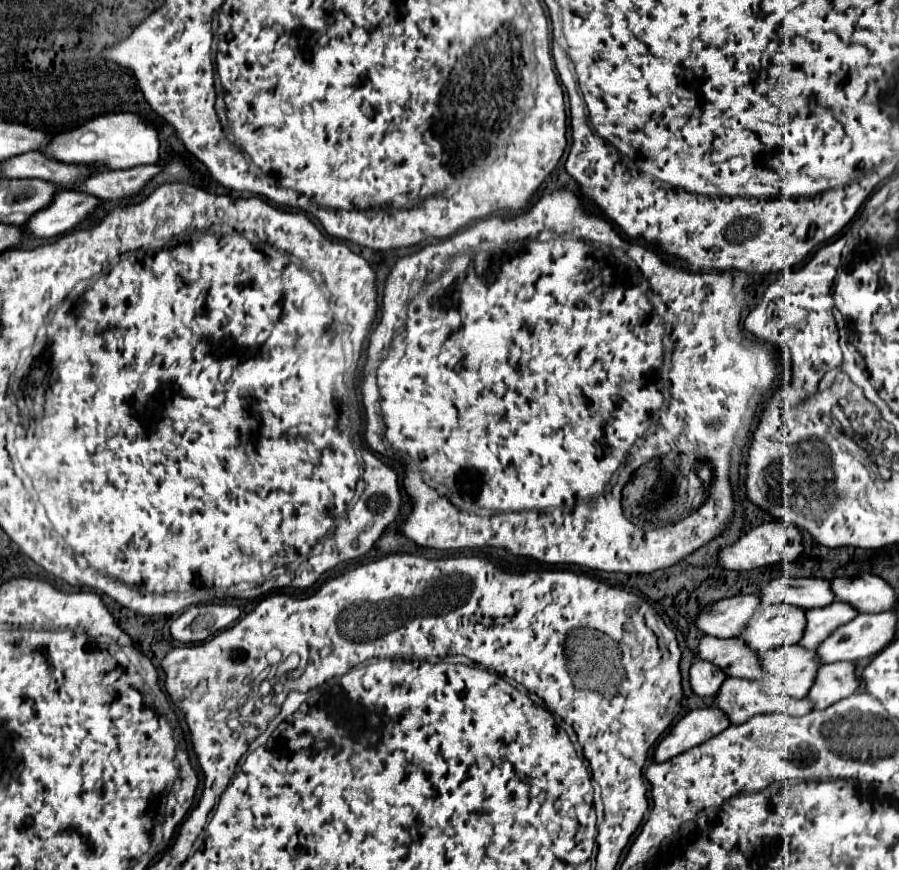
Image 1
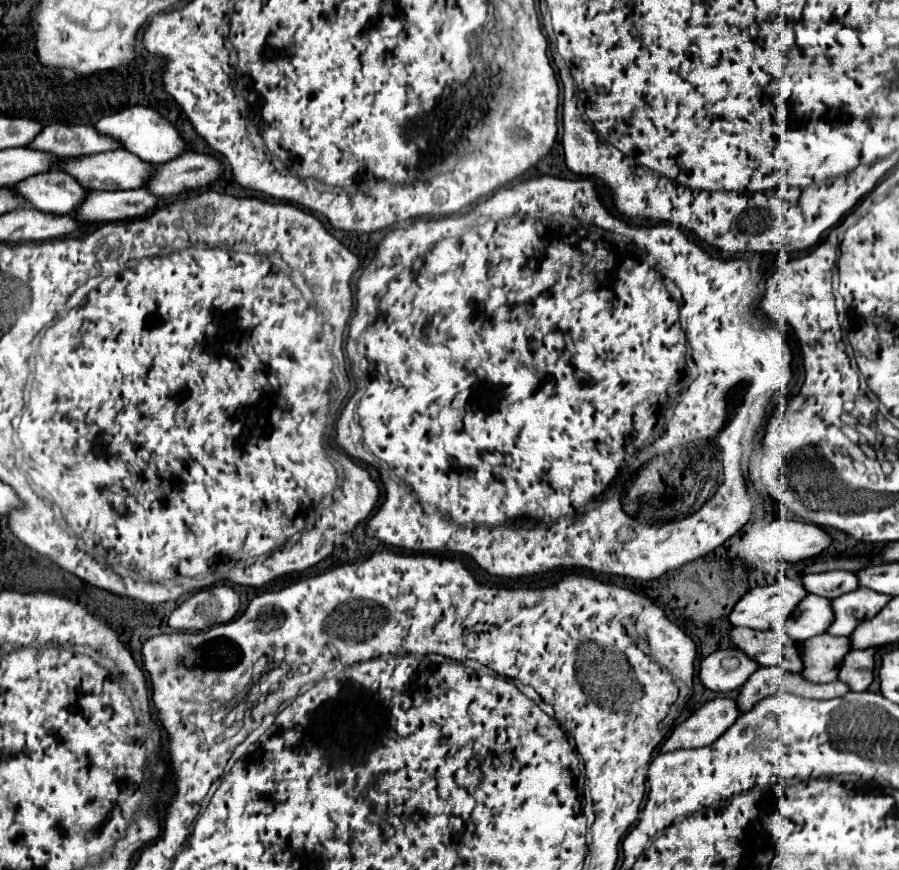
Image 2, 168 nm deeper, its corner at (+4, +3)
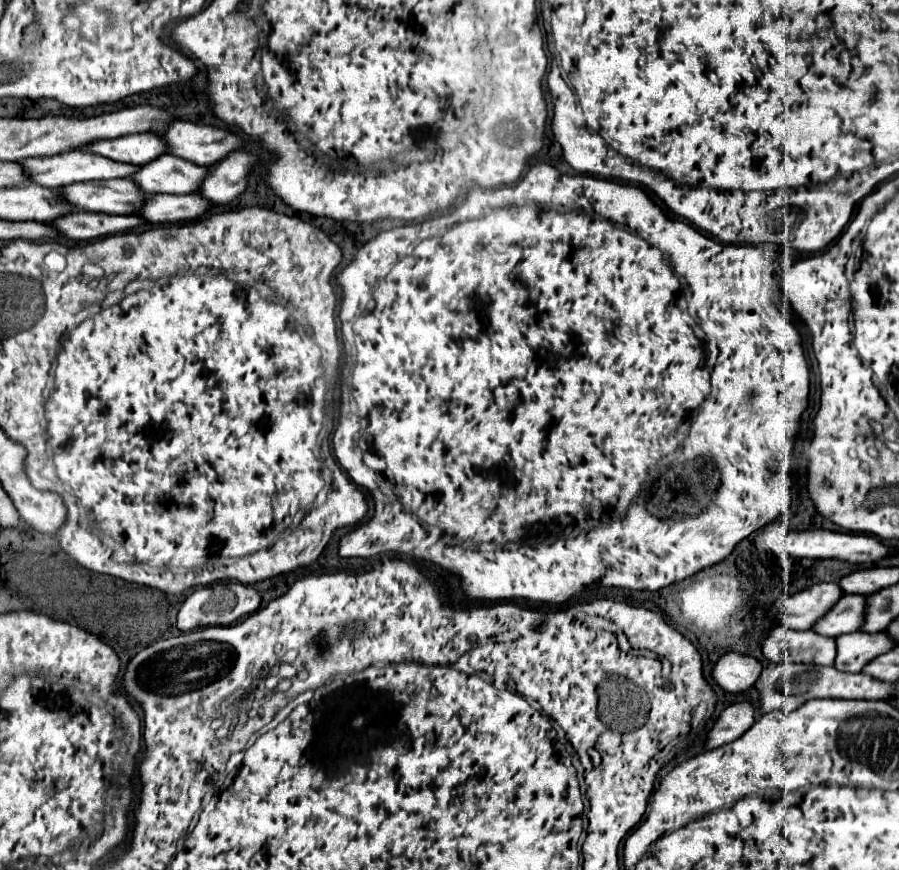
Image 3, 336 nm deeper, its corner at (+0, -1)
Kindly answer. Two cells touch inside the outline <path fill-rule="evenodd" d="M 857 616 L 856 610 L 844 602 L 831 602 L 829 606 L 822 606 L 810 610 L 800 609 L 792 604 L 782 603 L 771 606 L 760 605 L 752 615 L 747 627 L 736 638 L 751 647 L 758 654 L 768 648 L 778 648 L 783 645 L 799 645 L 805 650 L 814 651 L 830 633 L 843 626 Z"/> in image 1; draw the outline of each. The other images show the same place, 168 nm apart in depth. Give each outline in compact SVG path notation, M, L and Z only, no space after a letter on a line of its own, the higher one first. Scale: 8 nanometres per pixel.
M838 601L831 602L829 606L805 610L805 627L797 645L814 651L830 633L856 616L857 612L852 606Z
M782 603L771 606L760 605L752 615L747 627L736 638L751 647L758 654L768 648L778 648L783 645L797 645L805 627L805 610L792 604Z

